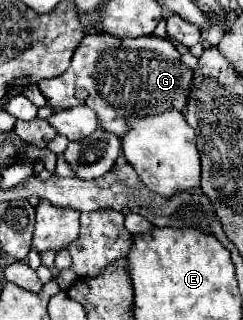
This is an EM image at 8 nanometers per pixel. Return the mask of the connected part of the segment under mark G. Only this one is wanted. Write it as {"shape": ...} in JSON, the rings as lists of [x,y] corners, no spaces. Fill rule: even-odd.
{"shape":[[[97,33],[83,37],[69,69],[55,79],[39,81],[39,89],[53,109],[71,109],[77,105],[91,107],[97,113],[99,125],[121,139],[127,133],[127,119],[131,117],[151,117],[167,109],[183,111],[191,81],[193,69],[181,61],[181,53],[169,39],[155,35],[119,39]],[[77,89],[83,89],[85,95],[79,97]]]}

